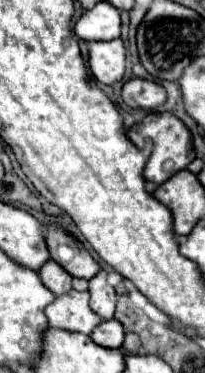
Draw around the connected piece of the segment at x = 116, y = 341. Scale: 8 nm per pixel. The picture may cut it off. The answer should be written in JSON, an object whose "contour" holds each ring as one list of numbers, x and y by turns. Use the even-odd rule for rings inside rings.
{"contour":[[117,320,101,322,101,324,95,326,95,330,89,334,89,338,91,338,97,346,103,346,103,348,121,348,123,336,125,336,125,330,123,330,123,326,121,326]]}

